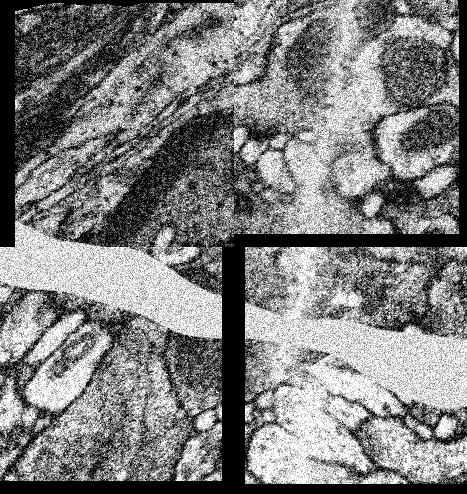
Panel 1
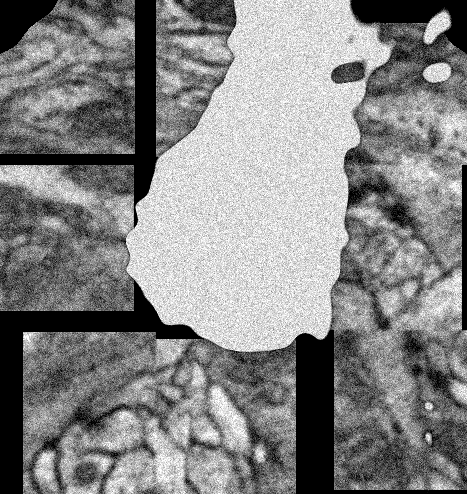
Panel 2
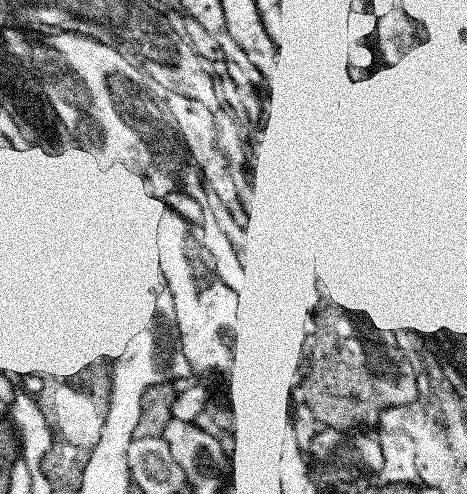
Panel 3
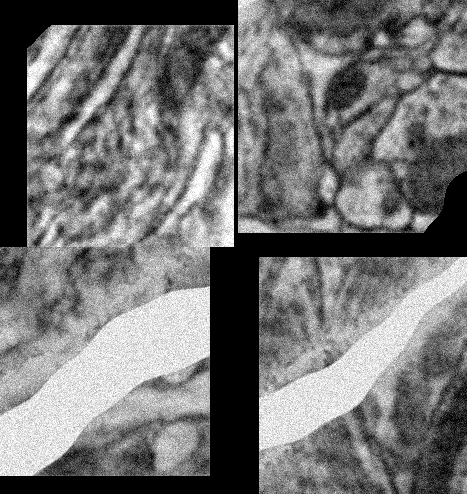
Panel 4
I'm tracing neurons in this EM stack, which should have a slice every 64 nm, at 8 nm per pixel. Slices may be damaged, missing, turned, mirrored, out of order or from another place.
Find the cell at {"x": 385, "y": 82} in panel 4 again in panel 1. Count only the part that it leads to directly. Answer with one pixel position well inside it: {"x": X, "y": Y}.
{"x": 201, "y": 452}

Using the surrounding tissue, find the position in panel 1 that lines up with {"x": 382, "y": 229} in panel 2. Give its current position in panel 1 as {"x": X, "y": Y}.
{"x": 259, "y": 156}

